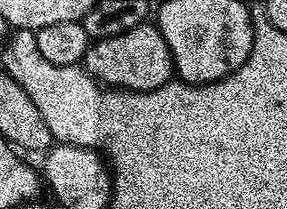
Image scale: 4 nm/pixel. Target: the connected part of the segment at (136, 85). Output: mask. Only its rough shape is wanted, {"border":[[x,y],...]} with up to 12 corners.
{"border":[[152,22],[89,43],[82,67],[129,92],[174,76],[170,46]]}

